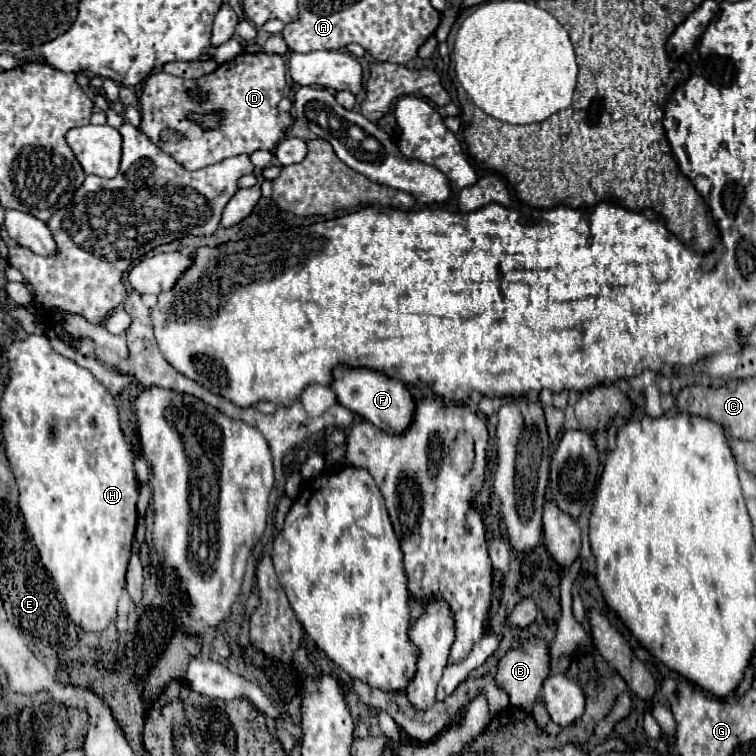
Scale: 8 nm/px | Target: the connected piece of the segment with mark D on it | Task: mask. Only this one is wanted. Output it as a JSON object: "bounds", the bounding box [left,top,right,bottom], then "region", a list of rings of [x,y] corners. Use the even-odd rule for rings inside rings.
{"bounds":[140,52,292,170],"region":[[[242,52],[236,60],[218,66],[212,74],[192,80],[154,72],[148,76],[140,96],[142,132],[186,170],[200,170],[238,154],[252,154],[254,150],[272,150],[282,140],[284,128],[292,124],[292,116],[278,110],[284,76],[286,64],[282,56],[264,52]],[[190,90],[196,90],[200,96],[190,96]],[[212,110],[224,112],[218,130],[202,130],[186,118],[188,112]]]}

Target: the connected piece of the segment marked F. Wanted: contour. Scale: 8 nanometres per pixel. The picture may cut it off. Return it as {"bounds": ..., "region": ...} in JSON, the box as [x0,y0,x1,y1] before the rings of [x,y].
{"bounds":[330,366,416,434],"region":[[[338,366],[334,370],[334,382],[332,382],[330,388],[336,392],[342,406],[350,408],[352,412],[356,412],[358,416],[362,416],[364,420],[372,422],[376,428],[380,428],[388,434],[404,432],[414,418],[416,404],[414,404],[410,390],[400,380],[388,378],[380,372],[374,372],[374,370],[368,370],[368,368]]]}

